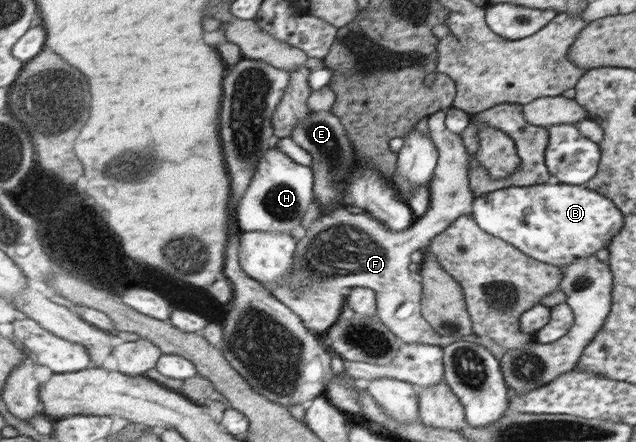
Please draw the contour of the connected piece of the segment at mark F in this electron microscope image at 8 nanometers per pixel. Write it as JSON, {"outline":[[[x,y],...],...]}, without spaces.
{"outline":[[[445,110],[428,115],[430,138],[437,147],[438,161],[431,182],[428,184],[430,191],[429,210],[421,218],[416,219],[413,227],[407,231],[395,232],[382,224],[379,219],[375,219],[367,213],[353,214],[347,211],[347,207],[341,207],[329,212],[329,214],[321,212],[319,218],[307,228],[306,236],[296,242],[293,256],[296,260],[294,274],[291,279],[271,289],[271,293],[283,305],[298,314],[305,321],[307,328],[311,328],[316,334],[325,334],[333,324],[338,322],[350,290],[354,287],[362,287],[373,289],[377,294],[377,315],[380,322],[401,342],[434,345],[443,348],[446,348],[451,342],[455,342],[455,340],[440,336],[431,327],[430,322],[421,316],[421,276],[420,274],[411,274],[411,270],[409,270],[411,254],[417,253],[417,250],[426,250],[435,236],[447,230],[447,227],[451,226],[455,219],[471,212],[475,202],[475,192],[471,190],[471,178],[469,178],[469,152],[467,152],[461,136],[447,128],[445,119]]]}

